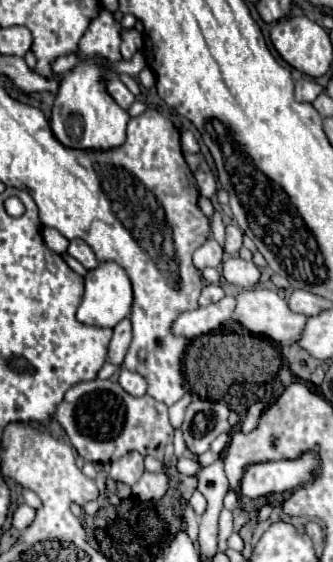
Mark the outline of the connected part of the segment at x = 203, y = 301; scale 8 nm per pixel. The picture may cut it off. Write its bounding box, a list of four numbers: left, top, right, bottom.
[198,284,224,306]

